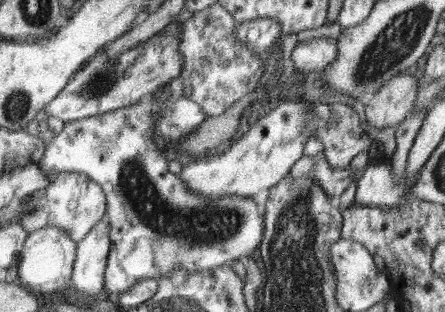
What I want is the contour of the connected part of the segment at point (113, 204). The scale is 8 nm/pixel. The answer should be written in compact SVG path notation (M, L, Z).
M155 92L147 94L135 104L113 110L112 113L69 121L64 124L63 130L53 138L53 141L47 145L47 151L45 151L44 157L41 158L37 163L37 166L33 168L33 170L38 171L41 175L47 176L49 176L51 171L53 173L81 173L88 178L91 178L94 182L99 183L100 186L104 188L104 194L108 196L108 214L106 217L108 218L108 224L111 228L109 232L111 250L109 250L104 272L104 287L106 294L109 296L115 296L126 292L127 290L132 289L132 287L139 281L145 281L146 279L160 280L162 277L167 277L170 273L173 273L173 270L181 270L181 268L185 268L185 272L188 272L188 274L191 275L195 270L213 270L215 266L223 266L225 264L231 265L235 260L253 256L253 252L257 250L257 247L260 246L261 241L264 238L266 226L265 216L261 210L257 213L253 197L221 195L221 197L215 197L215 199L212 200L211 197L194 194L193 191L188 190L182 180L182 176L171 174L171 172L165 168L163 152L161 152L161 148L157 148L157 144L153 144L153 142L155 142L155 135L157 135L157 121L159 120L161 120L161 100L157 98L157 92Z

